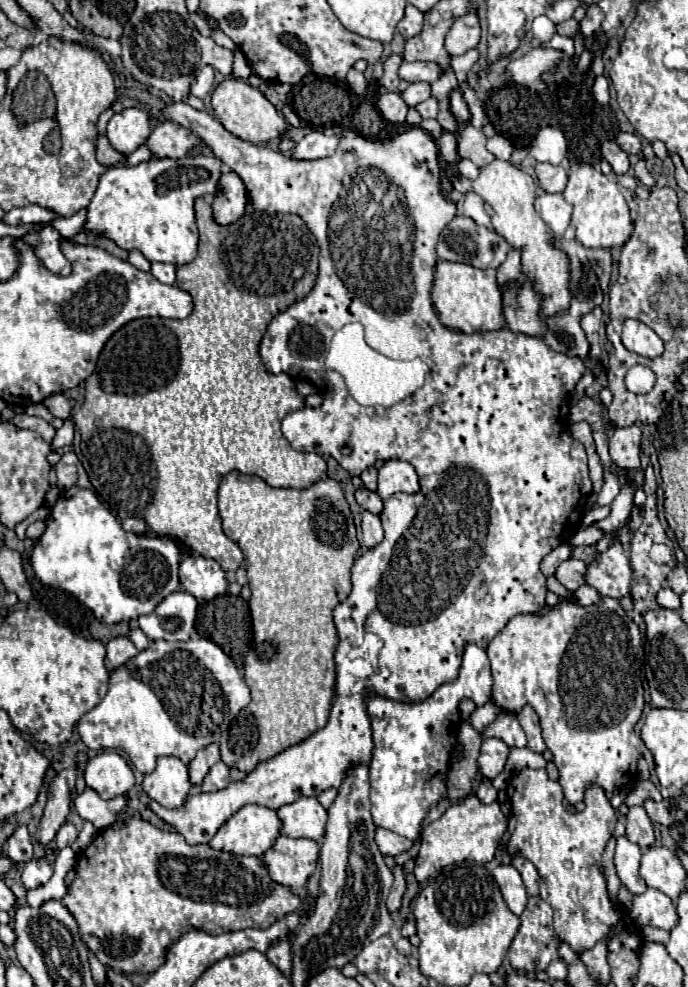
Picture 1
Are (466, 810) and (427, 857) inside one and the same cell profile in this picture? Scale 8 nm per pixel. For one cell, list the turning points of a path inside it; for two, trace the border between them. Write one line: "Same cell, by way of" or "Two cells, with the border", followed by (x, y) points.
Same cell, by way of (457, 836)

